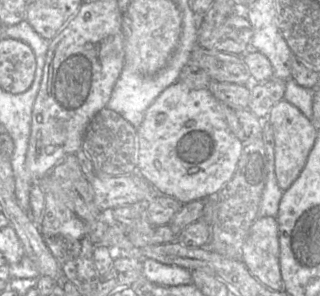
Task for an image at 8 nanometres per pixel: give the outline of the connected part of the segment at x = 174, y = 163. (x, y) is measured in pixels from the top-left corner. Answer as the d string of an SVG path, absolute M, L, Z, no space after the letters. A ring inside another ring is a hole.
M177 81L148 107L136 130L136 172L157 193L185 204L204 200L233 176L243 142L230 131L222 103L207 89L190 89Z

